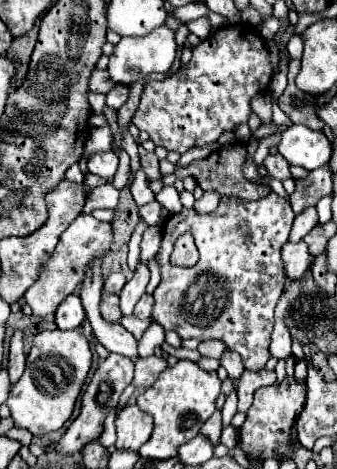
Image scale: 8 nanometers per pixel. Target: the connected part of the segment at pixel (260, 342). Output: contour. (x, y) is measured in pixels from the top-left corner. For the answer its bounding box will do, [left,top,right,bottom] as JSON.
[154,192,294,370]

